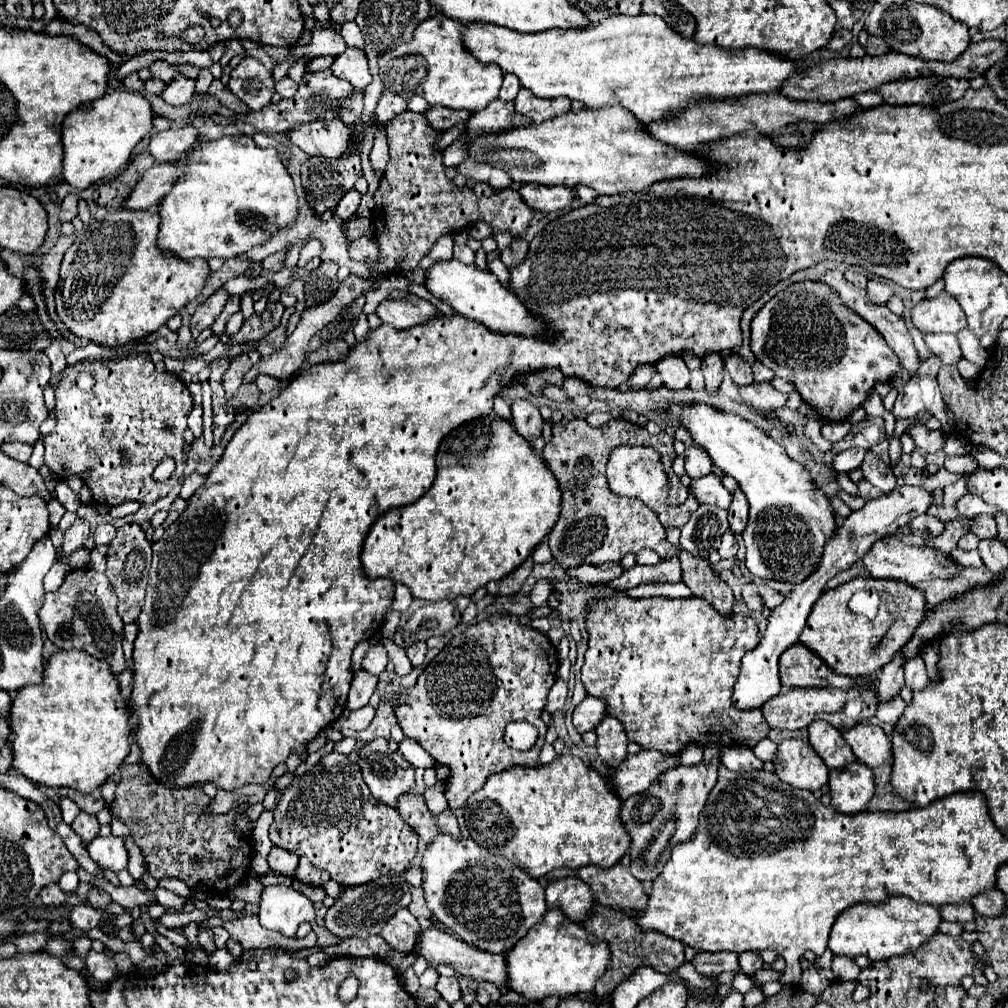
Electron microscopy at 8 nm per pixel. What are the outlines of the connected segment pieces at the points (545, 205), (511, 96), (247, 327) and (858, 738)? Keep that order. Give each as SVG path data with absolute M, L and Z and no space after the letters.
M521 184L519 194L525 200L525 204L539 212L561 212L575 198L571 188L549 188L543 184Z
M505 74L505 78L503 78L503 86L501 86L501 92L499 92L499 98L505 100L505 102L515 100L519 88L521 88L521 84L519 84L517 76L513 76L513 74Z
M269 302L267 310L261 316L251 316L245 320L243 328L231 336L229 344L237 344L237 342L245 342L245 340L261 340L265 338L281 320L285 306L281 302Z
M855 724L853 728L841 730L845 742L851 746L857 760L865 762L869 768L891 760L891 740L881 730L881 726L873 724Z

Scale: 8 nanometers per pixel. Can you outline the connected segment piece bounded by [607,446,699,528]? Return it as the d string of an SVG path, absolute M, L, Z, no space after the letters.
M619 446L619 448L615 448L609 454L609 462L607 462L607 482L609 482L609 488L613 494L631 496L631 498L637 498L643 504L647 504L647 508L657 514L659 522L665 528L683 528L687 524L691 512L695 512L699 508L699 502L693 496L689 496L683 506L669 506L667 504L667 492L669 492L667 474L663 472L663 464L659 460L659 454L647 446Z

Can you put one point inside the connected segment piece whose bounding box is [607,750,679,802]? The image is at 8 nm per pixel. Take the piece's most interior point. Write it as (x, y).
(635, 773)

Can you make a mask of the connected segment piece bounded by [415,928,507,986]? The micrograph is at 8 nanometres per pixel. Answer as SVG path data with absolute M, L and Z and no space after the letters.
M423 930L419 934L419 940L415 944L415 952L419 956L423 956L429 962L439 962L439 964L447 964L451 966L457 976L469 976L477 982L493 982L495 986L505 986L505 958L497 956L497 954L489 954L489 952L481 952L469 944L465 944L461 938L455 938L451 934L445 934L441 930Z

